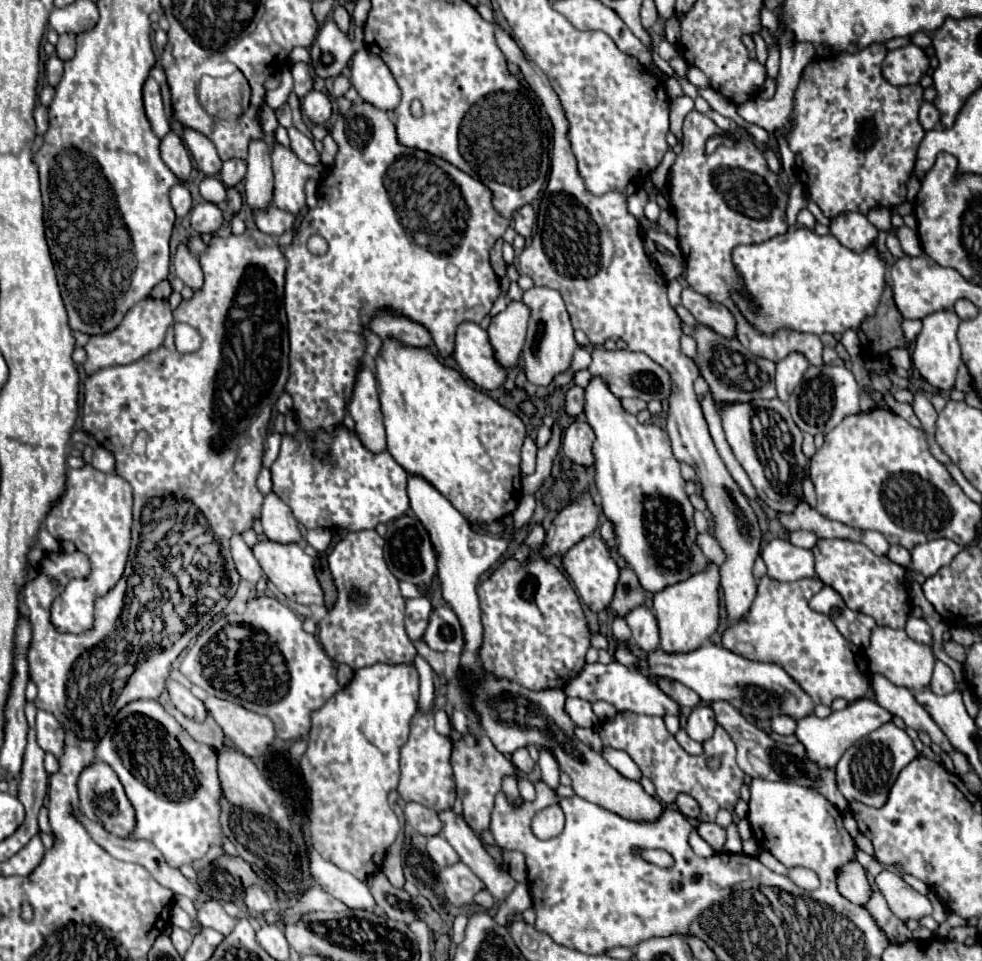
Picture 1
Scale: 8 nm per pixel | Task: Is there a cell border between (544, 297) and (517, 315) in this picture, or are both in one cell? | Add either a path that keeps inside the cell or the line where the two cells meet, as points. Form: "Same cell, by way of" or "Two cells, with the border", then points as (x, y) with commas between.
Two cells, with the border (519, 364), (522, 348), (526, 339), (527, 325), (531, 316), (531, 308), (525, 303), (525, 301), (523, 301)

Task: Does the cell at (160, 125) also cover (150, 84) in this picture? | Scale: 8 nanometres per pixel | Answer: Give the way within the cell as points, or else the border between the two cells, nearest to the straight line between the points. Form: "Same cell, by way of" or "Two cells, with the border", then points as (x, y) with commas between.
Same cell, by way of (158, 108), (148, 98)

